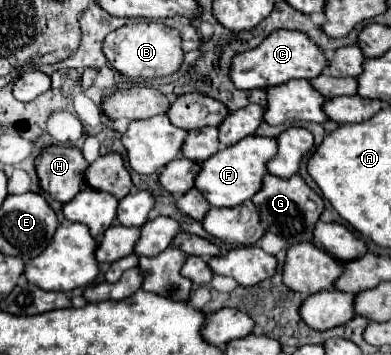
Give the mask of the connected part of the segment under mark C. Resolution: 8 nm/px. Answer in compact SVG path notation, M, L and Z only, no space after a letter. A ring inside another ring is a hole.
M274 30L270 36L262 40L260 46L240 52L232 58L230 64L230 80L238 90L254 90L254 88L268 88L284 84L292 78L316 78L326 68L326 58L322 50L302 32L292 30Z

